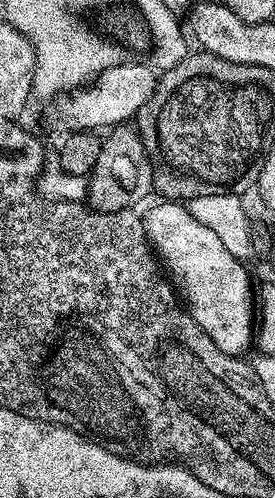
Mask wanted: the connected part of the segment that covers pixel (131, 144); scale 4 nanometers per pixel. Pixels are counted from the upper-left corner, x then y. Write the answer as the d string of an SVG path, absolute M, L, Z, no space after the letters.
M133 123L119 124L105 133L100 158L96 158L96 166L90 171L88 181L88 204L98 212L134 208L152 192L154 174L148 167L144 142Z

